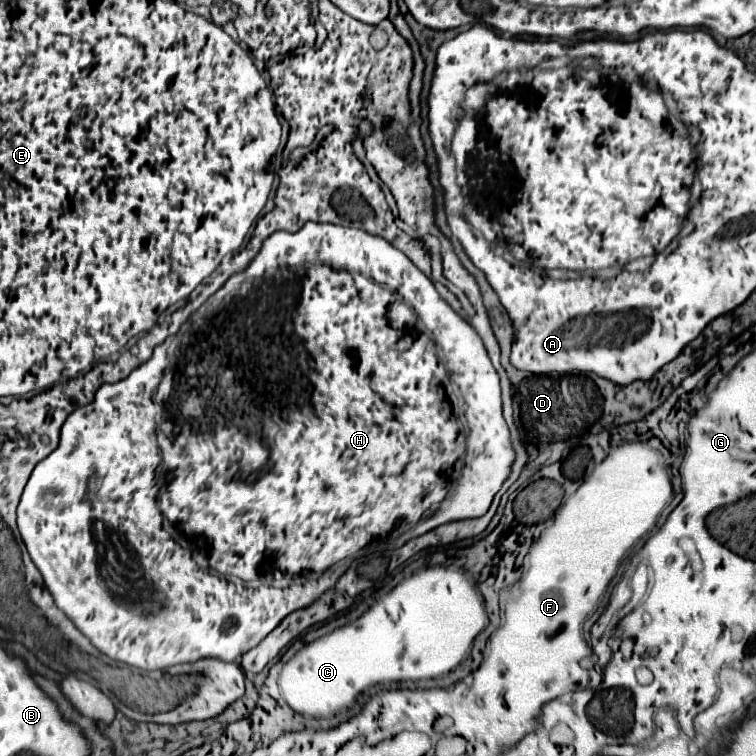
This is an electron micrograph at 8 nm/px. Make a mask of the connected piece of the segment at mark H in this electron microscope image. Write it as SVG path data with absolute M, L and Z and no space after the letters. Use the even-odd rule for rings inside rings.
M307 222L301 230L297 230L293 234L285 232L285 230L273 232L263 242L259 254L253 258L253 262L249 264L249 268L245 272L249 278L241 278L241 274L235 274L217 292L217 298L221 298L221 300L217 300L217 306L215 306L215 298L211 302L205 302L197 312L193 312L193 316L179 330L179 334L169 338L169 348L171 348L169 356L167 356L167 342L163 342L161 346L157 346L153 350L153 356L149 358L149 362L143 362L141 366L137 366L129 374L129 378L125 378L117 384L101 386L95 394L95 400L89 406L77 408L73 414L69 414L69 418L65 420L65 424L61 428L61 438L59 438L57 450L53 450L47 458L43 458L35 466L35 470L21 494L21 500L17 506L17 526L19 526L21 538L27 546L31 560L35 562L35 566L39 568L39 572L45 580L47 590L51 592L55 604L91 640L91 644L115 662L123 662L123 664L143 668L143 670L165 670L167 666L181 664L181 662L195 662L195 660L207 658L207 656L217 656L221 660L239 658L239 654L257 646L259 640L263 636L267 636L289 612L309 606L323 592L323 588L333 584L333 580L319 582L319 576L323 574L323 570L327 570L335 562L355 554L357 550L367 546L371 540L375 540L379 536L387 536L403 520L407 524L413 524L423 518L421 522L417 522L413 526L413 536L419 536L419 534L425 534L445 522L483 516L487 512L495 492L501 488L503 480L507 478L511 462L515 458L515 452L513 452L511 440L509 440L509 428L501 416L499 376L485 352L485 346L483 346L479 334L459 314L453 312L453 308L437 294L431 280L403 252L395 250L389 242L385 242L383 238L371 236L359 228ZM347 270L357 272L357 274L349 274ZM445 358L447 358L449 370L445 366ZM155 392L157 392L155 404L159 402L159 418L161 418L157 438L155 438L157 422L155 422L155 404L153 404ZM465 420L469 422L469 442L465 442L465 436L467 436ZM463 452L465 452L465 474L461 474L461 482L457 482L457 486L453 486L453 490L449 490L453 484L453 476L455 476L453 474L455 462L459 460L459 456ZM429 494L431 494L431 500L427 504L425 498ZM161 514L165 514L173 524L177 524L183 530L183 534L193 544L193 548L203 554L203 558L205 558L203 562L211 570L207 566L199 566L191 558L191 554L185 548L181 548L171 538L169 532L163 530ZM135 566L143 570L145 582L153 588L151 600L139 600L139 598L127 600L127 598L115 596L103 578L103 568L109 568L109 570L111 568L115 568L115 570L129 568L129 572L131 572ZM225 574L237 576L243 582L257 580L259 588L253 590L253 588L245 588L243 584L235 584L235 582L227 580Z

